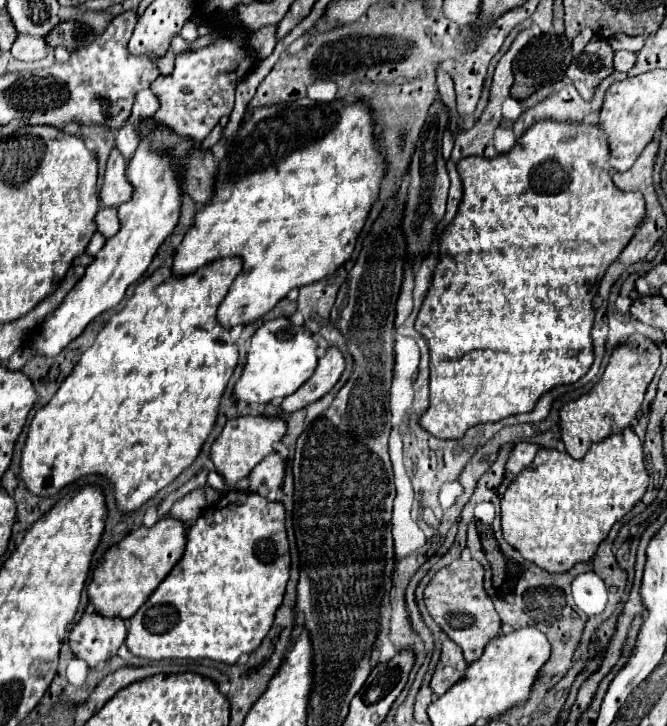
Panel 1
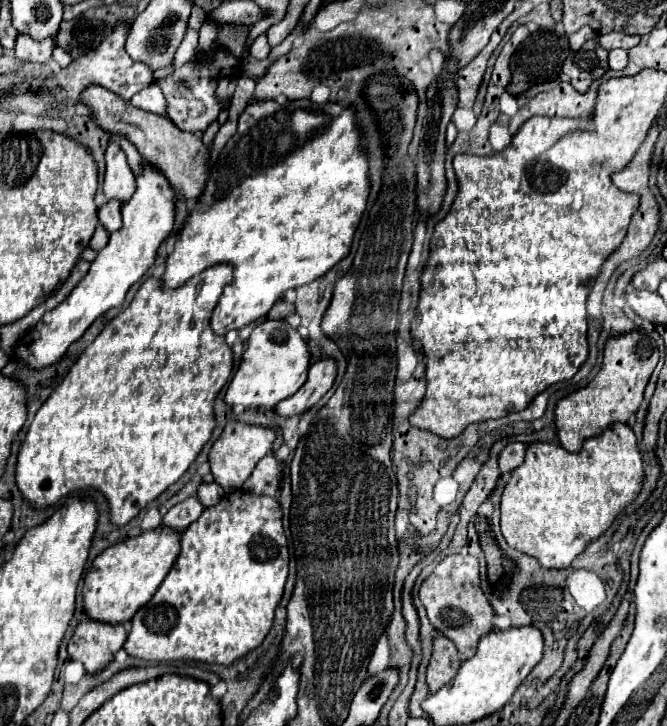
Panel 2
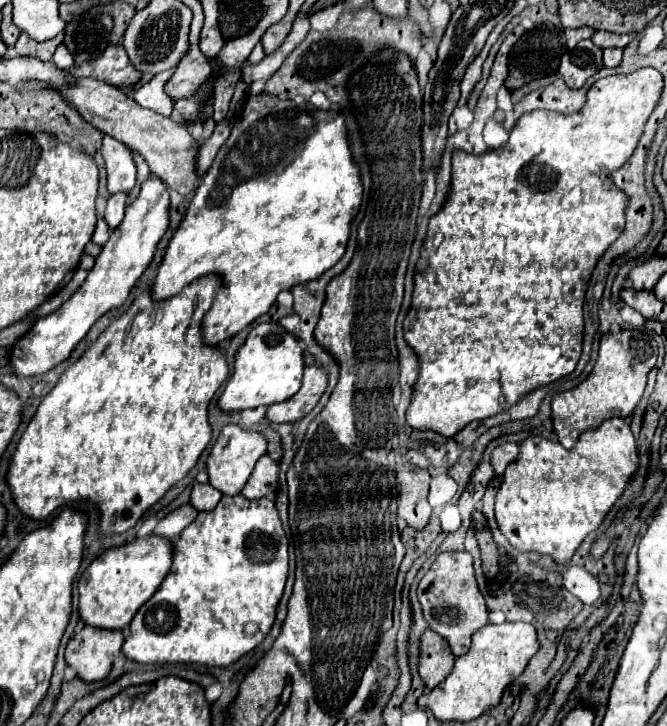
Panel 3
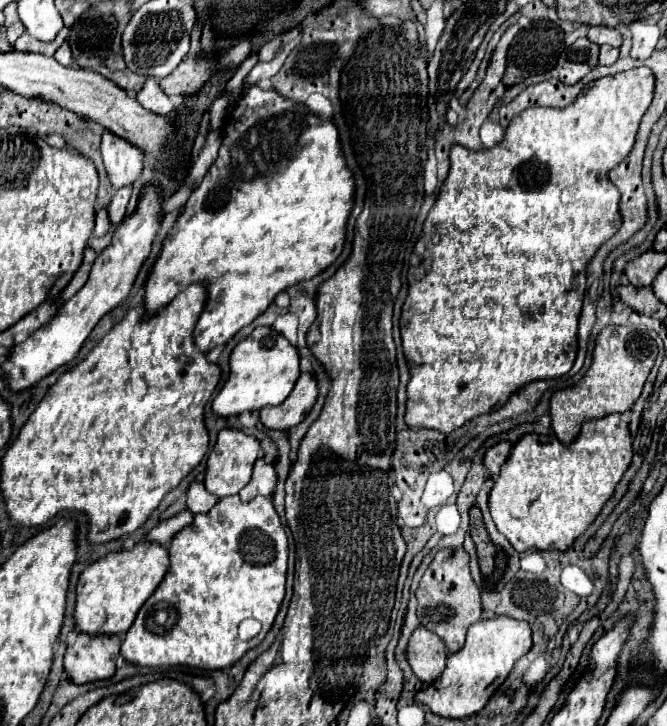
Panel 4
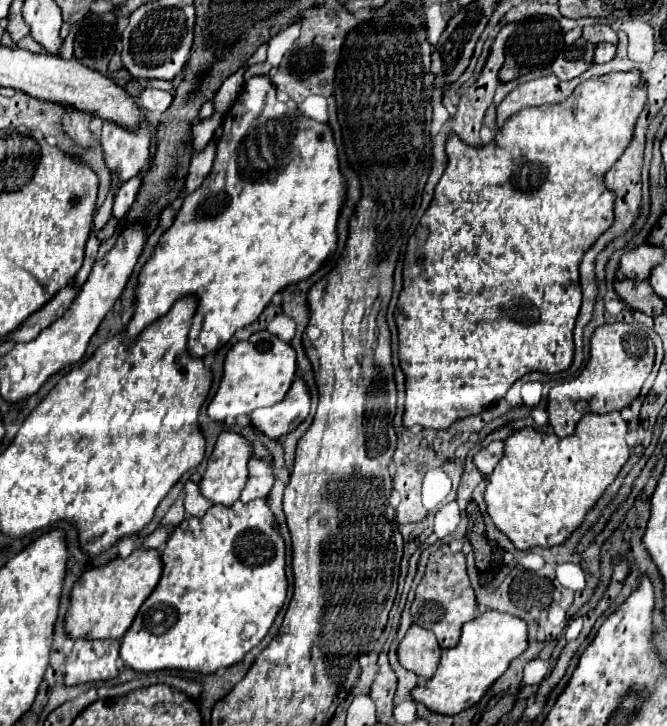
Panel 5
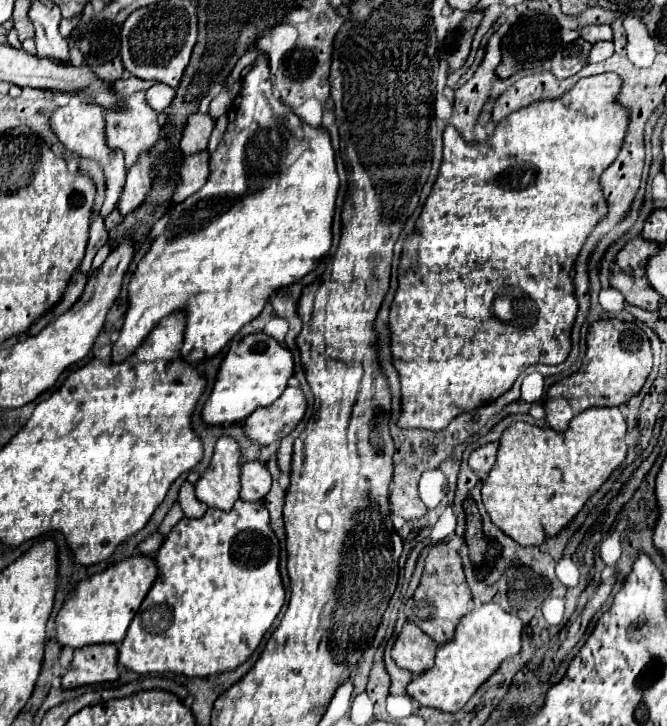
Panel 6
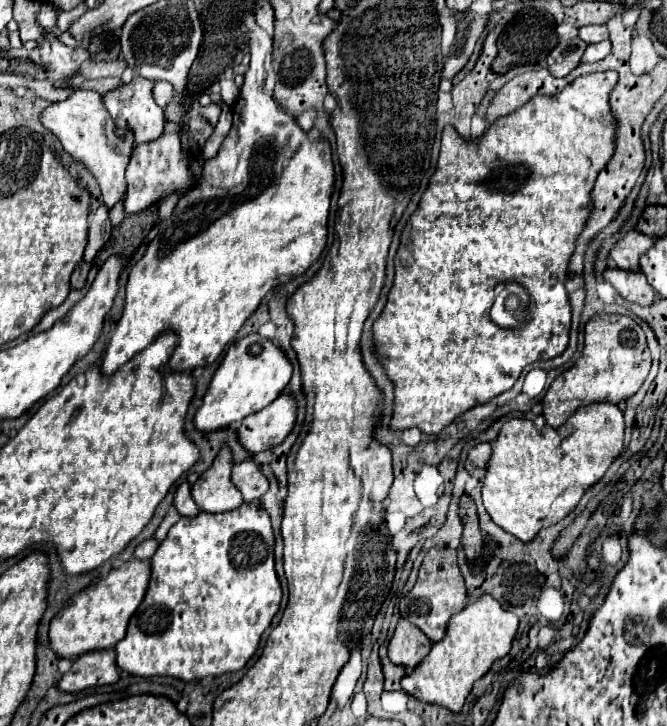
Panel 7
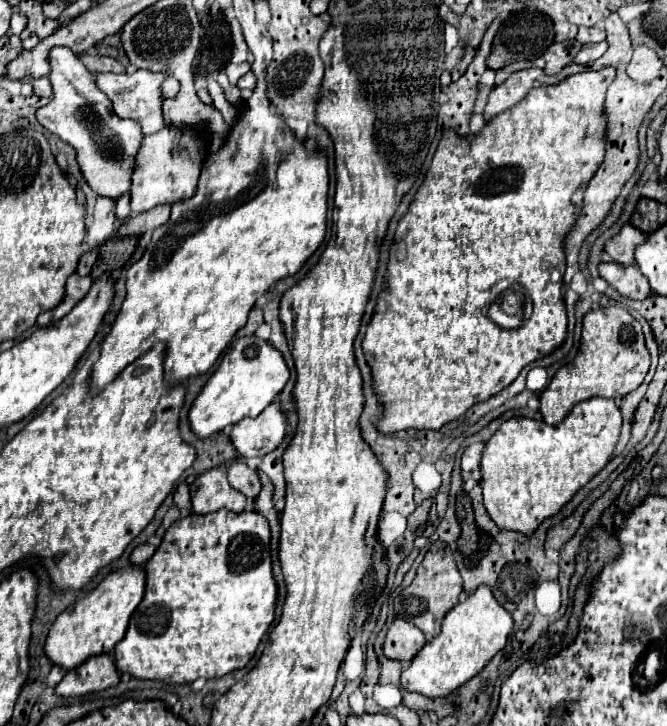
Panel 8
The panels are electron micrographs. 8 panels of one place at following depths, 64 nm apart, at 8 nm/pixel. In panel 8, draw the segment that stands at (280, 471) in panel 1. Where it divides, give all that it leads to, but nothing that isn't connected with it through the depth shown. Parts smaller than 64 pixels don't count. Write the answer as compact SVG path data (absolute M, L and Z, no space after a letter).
M234 460L228 466L228 482L234 490L244 494L248 500L254 500L254 496L260 492L258 472L248 468L248 464L244 460Z

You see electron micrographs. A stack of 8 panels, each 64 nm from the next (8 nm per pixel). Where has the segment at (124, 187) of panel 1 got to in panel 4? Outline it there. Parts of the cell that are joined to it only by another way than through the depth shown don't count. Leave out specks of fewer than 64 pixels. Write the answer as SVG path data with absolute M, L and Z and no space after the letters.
M104 130L104 134L102 134L102 160L104 160L104 166L106 166L106 172L108 172L108 178L110 178L112 186L122 188L124 184L132 184L142 174L144 150L134 146L132 142L112 134L110 130Z

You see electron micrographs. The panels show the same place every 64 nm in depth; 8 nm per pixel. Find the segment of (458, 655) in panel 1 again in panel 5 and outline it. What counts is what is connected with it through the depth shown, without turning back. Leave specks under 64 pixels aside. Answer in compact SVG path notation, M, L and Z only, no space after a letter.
M412 624L404 640L398 644L398 662L418 678L426 680L426 676L436 672L440 652L442 650L438 648L436 638L430 632L424 632L420 626Z

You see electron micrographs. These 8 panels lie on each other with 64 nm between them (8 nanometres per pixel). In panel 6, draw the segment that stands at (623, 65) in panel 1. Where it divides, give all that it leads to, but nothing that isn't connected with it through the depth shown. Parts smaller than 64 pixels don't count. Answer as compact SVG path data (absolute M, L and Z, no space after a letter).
M598 42L598 44L592 46L588 62L602 62L608 56L612 56L612 52L614 52L614 44L612 42Z

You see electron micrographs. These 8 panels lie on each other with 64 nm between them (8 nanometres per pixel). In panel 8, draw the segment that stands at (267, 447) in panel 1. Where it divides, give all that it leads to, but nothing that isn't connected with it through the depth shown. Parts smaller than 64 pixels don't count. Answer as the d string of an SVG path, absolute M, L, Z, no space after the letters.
M218 466L194 480L190 486L190 502L194 514L210 514L220 508L228 508L236 514L244 510L246 498L228 484L224 472L226 466Z

